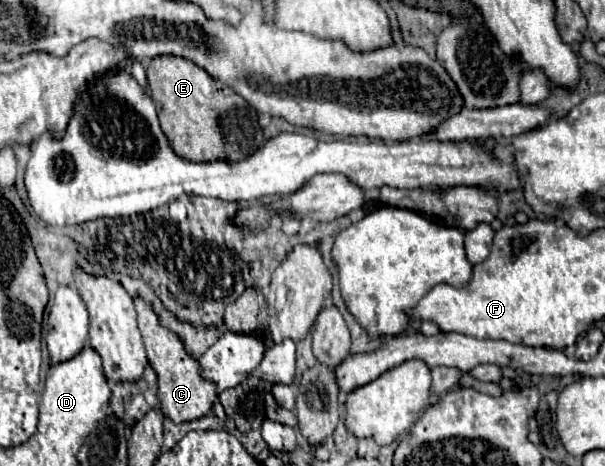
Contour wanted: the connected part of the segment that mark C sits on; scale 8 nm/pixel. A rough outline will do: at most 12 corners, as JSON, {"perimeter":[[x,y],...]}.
{"perimeter":[[136,299],[138,329],[174,423],[208,415],[216,385],[156,313]]}

